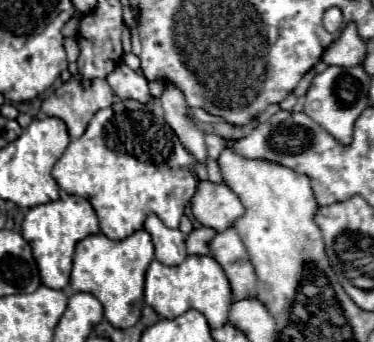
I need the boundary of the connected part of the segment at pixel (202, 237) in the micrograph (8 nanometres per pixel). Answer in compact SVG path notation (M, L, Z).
M200 226L200 228L194 228L188 238L186 238L186 250L188 254L208 254L208 242L214 238L216 230L212 228L206 228L206 226Z

